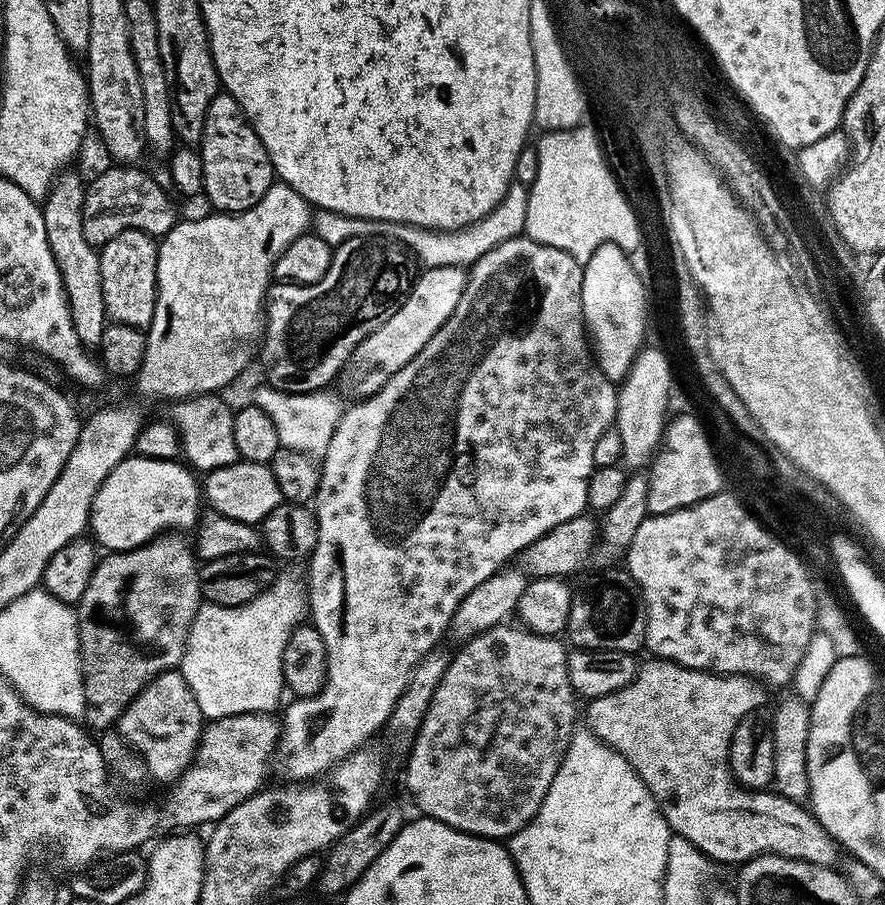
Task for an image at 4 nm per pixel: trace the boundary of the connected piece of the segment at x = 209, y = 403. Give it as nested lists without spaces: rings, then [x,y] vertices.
[[[205,394],[187,400],[177,400],[171,405],[170,422],[176,428],[177,436],[180,437],[183,459],[200,474],[213,472],[240,460],[238,446],[234,446],[234,422],[232,421],[234,412],[231,407],[228,409],[224,405],[222,397],[223,395],[220,394]]]

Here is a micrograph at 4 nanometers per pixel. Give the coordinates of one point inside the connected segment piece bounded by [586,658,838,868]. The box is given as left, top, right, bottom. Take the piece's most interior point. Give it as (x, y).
(674, 725)

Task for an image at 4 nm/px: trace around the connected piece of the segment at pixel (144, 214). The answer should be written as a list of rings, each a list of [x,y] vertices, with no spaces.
[[[111,166],[97,174],[84,189],[84,221],[82,230],[92,244],[102,246],[122,230],[142,230],[146,235],[165,236],[178,222],[176,204],[170,192],[158,186],[154,178],[140,166]]]

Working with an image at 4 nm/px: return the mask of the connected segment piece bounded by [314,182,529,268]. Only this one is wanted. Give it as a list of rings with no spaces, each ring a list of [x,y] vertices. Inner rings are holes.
[[[515,182],[509,184],[506,195],[502,202],[491,211],[472,224],[464,228],[456,228],[454,231],[441,232],[437,229],[414,226],[410,223],[390,222],[386,219],[366,219],[354,218],[353,216],[343,216],[337,212],[317,211],[314,216],[314,232],[322,238],[322,242],[333,246],[346,242],[355,236],[366,237],[389,237],[407,246],[415,259],[423,267],[437,268],[438,266],[456,266],[468,268],[476,263],[478,258],[488,253],[490,250],[509,241],[510,238],[523,235],[525,233],[526,210],[528,210],[529,187]]]

